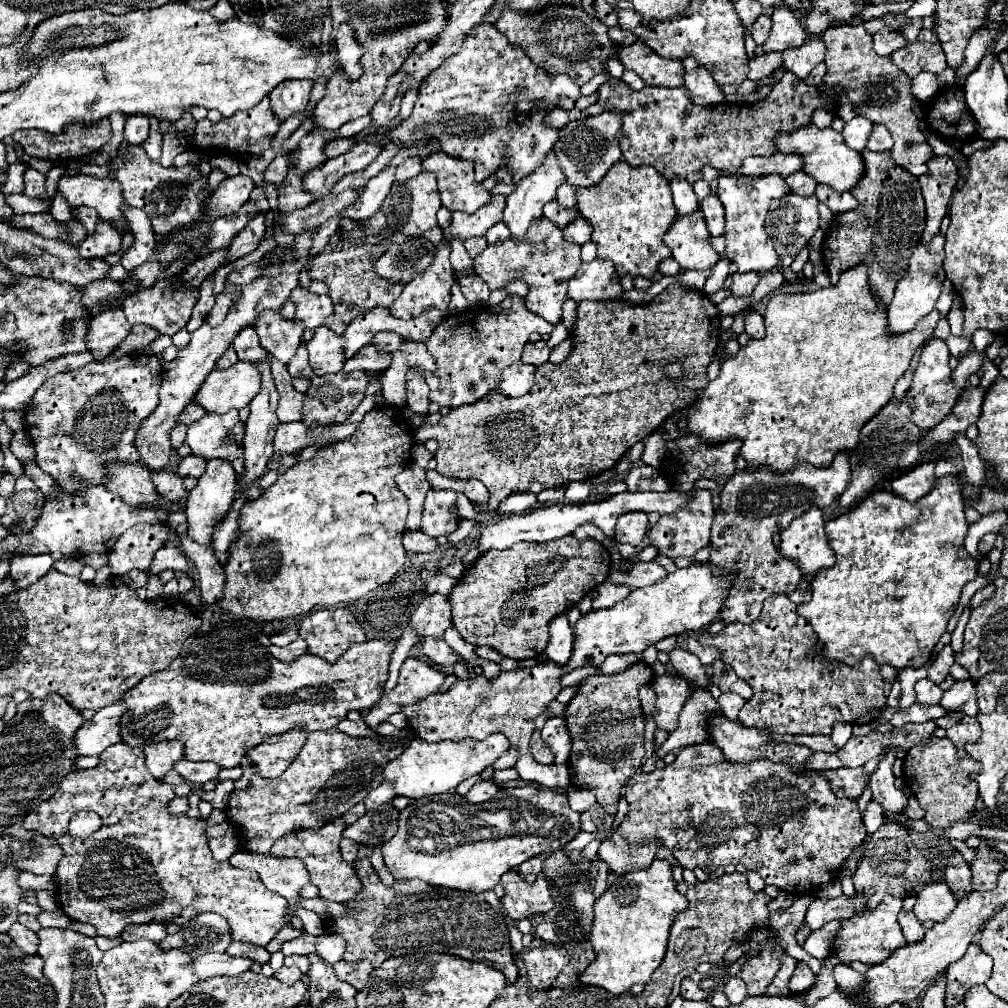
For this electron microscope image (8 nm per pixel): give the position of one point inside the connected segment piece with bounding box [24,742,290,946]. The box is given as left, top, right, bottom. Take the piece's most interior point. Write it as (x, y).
(143, 864)

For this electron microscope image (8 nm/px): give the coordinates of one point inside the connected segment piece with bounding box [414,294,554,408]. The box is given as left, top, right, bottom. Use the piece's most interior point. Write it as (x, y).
(471, 349)

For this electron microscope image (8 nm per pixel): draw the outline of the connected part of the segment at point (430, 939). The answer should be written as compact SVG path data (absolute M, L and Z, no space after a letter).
M362 858L354 864L358 878L362 880L362 896L358 900L346 902L346 906L352 910L348 916L336 918L336 920L324 920L326 932L336 932L346 938L346 960L370 960L374 968L378 968L386 958L390 956L406 956L416 952L442 952L442 954L454 954L466 960L484 960L486 964L498 968L510 984L518 980L518 966L514 964L514 956L510 952L510 938L508 938L508 926L506 922L486 904L484 896L470 896L468 892L450 892L450 888L430 888L430 884L422 884L420 880L400 880L392 888L386 888L376 870L372 868L368 858Z

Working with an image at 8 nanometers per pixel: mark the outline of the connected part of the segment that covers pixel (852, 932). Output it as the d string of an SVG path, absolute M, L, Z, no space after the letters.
M886 896L876 910L862 910L856 912L852 918L844 920L840 932L834 938L834 948L832 948L832 958L848 964L854 960L860 960L864 964L874 964L878 960L884 960L890 952L894 952L894 948L900 948L902 944L906 944L902 930L898 926L898 912L902 908L902 900L894 898L894 896Z

